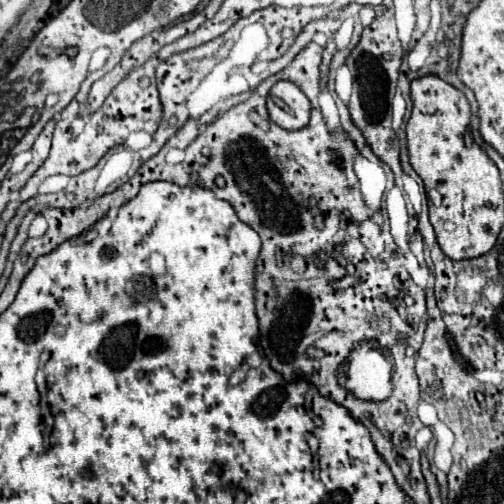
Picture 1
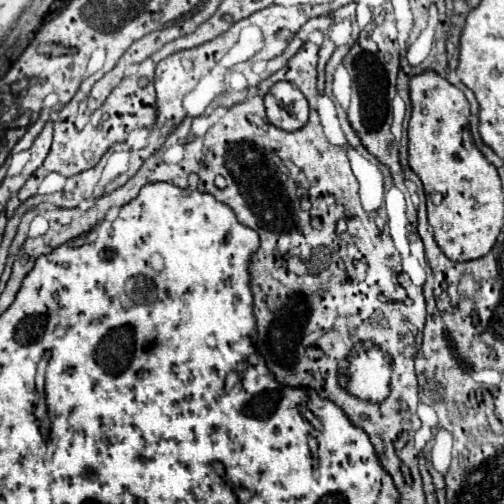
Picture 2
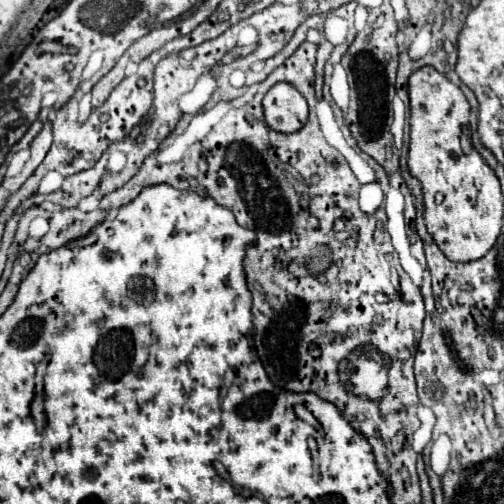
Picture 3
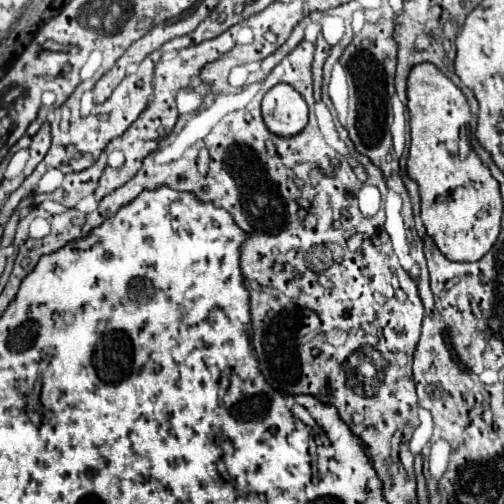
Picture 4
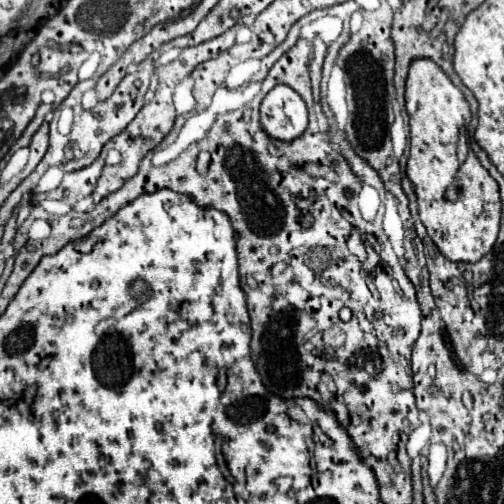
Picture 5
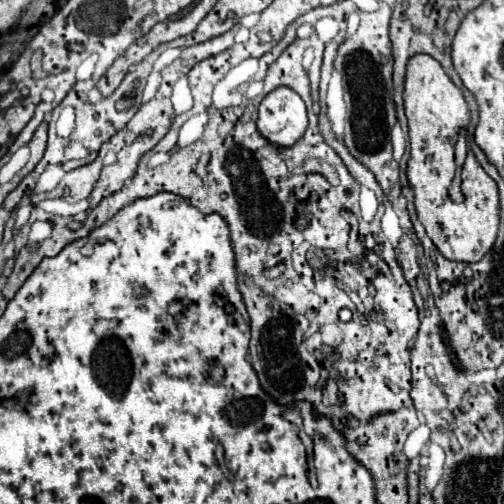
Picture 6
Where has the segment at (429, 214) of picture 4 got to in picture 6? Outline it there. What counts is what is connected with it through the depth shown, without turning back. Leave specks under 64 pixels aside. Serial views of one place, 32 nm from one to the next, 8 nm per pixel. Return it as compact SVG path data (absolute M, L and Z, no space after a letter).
M416 54L408 62L404 108L410 128L410 160L406 172L418 218L442 256L466 264L478 262L496 240L500 202L496 182L484 172L472 152L468 152L460 170L454 160L458 130L470 122L468 104L460 88L454 86L432 56Z

